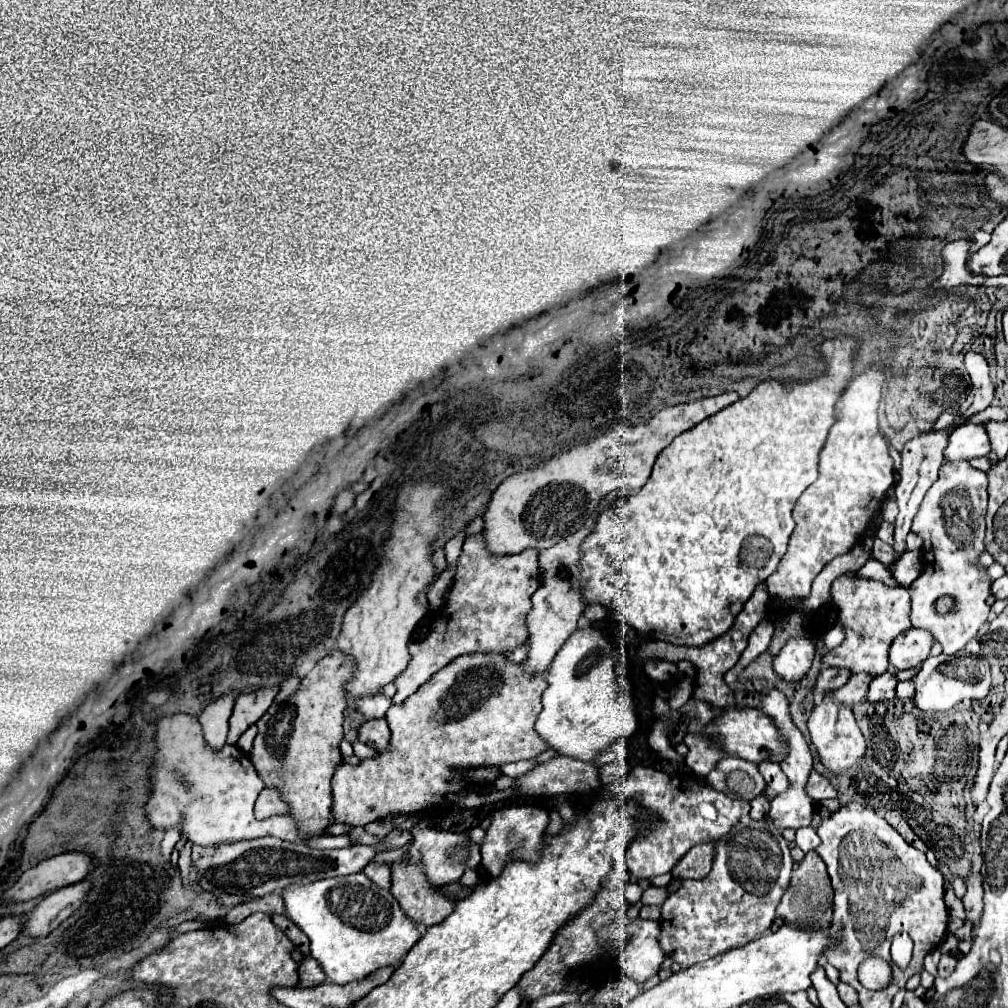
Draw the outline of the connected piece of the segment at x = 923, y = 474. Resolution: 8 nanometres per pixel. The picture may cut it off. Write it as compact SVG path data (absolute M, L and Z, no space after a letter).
M955 426L943 428L943 430L931 430L927 434L919 434L915 438L911 438L903 452L903 464L901 464L901 472L899 472L899 482L895 486L895 496L897 496L897 504L899 504L899 514L895 520L895 534L893 534L893 550L895 550L895 560L899 560L905 552L905 538L911 530L911 522L919 510L919 504L925 496L925 492L931 488L931 484L937 480L937 472L943 466L945 458L943 458L943 450L947 448L947 438L951 436L951 430Z

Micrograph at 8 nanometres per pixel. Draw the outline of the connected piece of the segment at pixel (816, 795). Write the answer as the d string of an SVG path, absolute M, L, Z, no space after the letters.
M811 772L805 790L807 790L807 794L809 794L813 800L837 798L837 790L833 788L833 784L831 784L823 774L817 774L817 772Z

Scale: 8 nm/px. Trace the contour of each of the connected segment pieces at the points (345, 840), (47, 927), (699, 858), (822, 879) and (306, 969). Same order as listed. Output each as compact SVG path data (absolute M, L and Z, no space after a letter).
M325 836L325 838L313 838L311 842L309 842L309 846L313 846L313 848L329 848L329 850L333 850L333 848L349 848L349 846L353 846L353 840L349 838L349 836Z
M81 880L79 884L71 884L67 888L61 888L53 894L49 894L39 906L35 906L25 916L23 932L27 932L33 938L47 936L53 932L61 922L65 922L79 906L87 900L87 894L91 892L93 884L89 880Z
M705 842L705 844L691 848L683 856L683 860L673 868L671 874L675 878L681 878L681 880L687 880L687 878L699 880L699 878L707 876L709 870L711 870L711 864L713 864L715 846L717 846L717 842Z
M809 852L801 866L797 870L793 870L793 880L791 886L787 890L787 894L783 896L781 904L777 906L777 914L785 918L785 922L795 922L799 928L825 928L827 924L831 924L831 916L833 916L833 888L831 888L831 880L825 868L825 862L821 860L821 856L817 852Z
M311 956L303 958L303 962L299 966L299 986L311 988L311 986L319 986L323 982L325 982L325 974L323 974L319 962L315 962L315 958L311 958Z

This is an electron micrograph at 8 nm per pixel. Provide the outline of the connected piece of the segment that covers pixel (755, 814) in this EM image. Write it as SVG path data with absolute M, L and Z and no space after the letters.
M763 792L759 798L751 800L751 818L753 820L765 820L767 818L767 810L769 810L769 796L767 796L767 792Z

